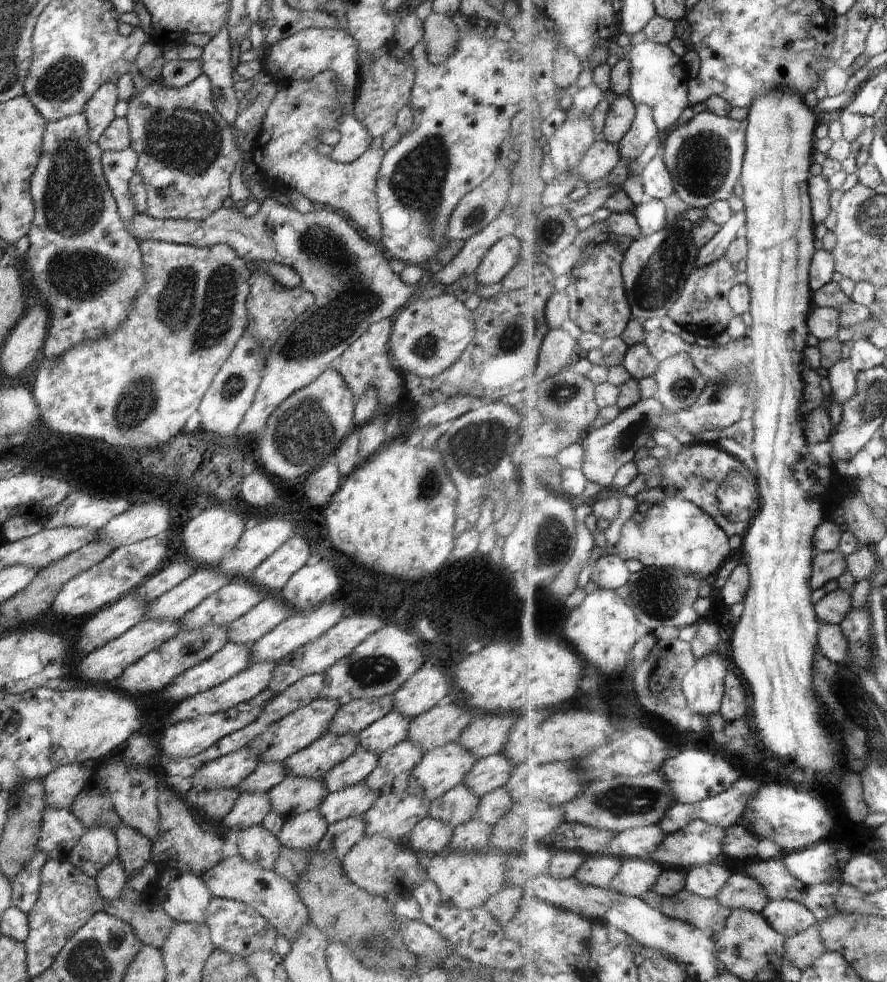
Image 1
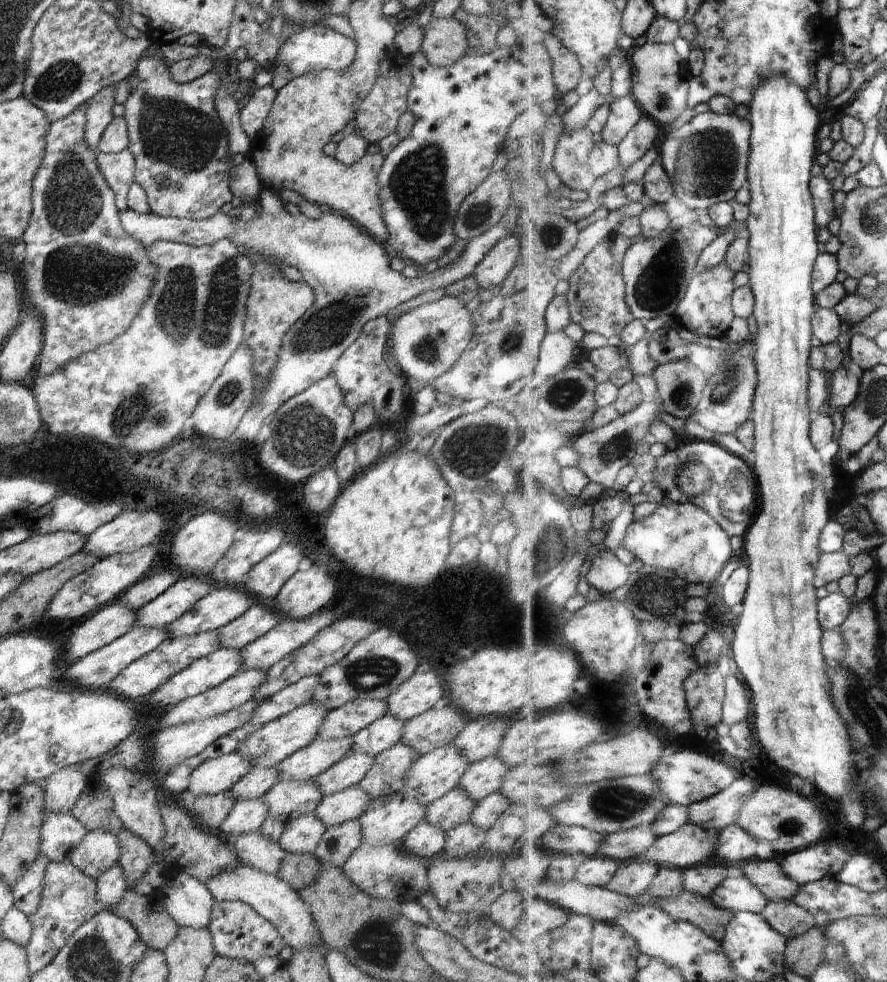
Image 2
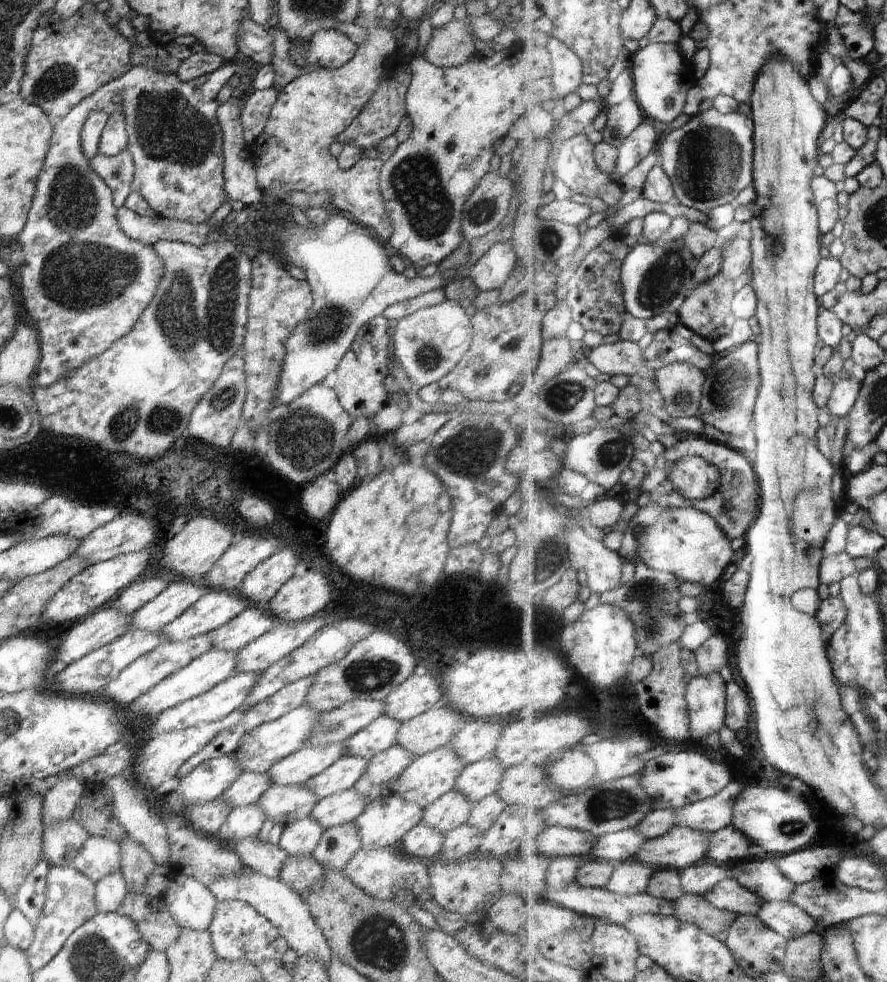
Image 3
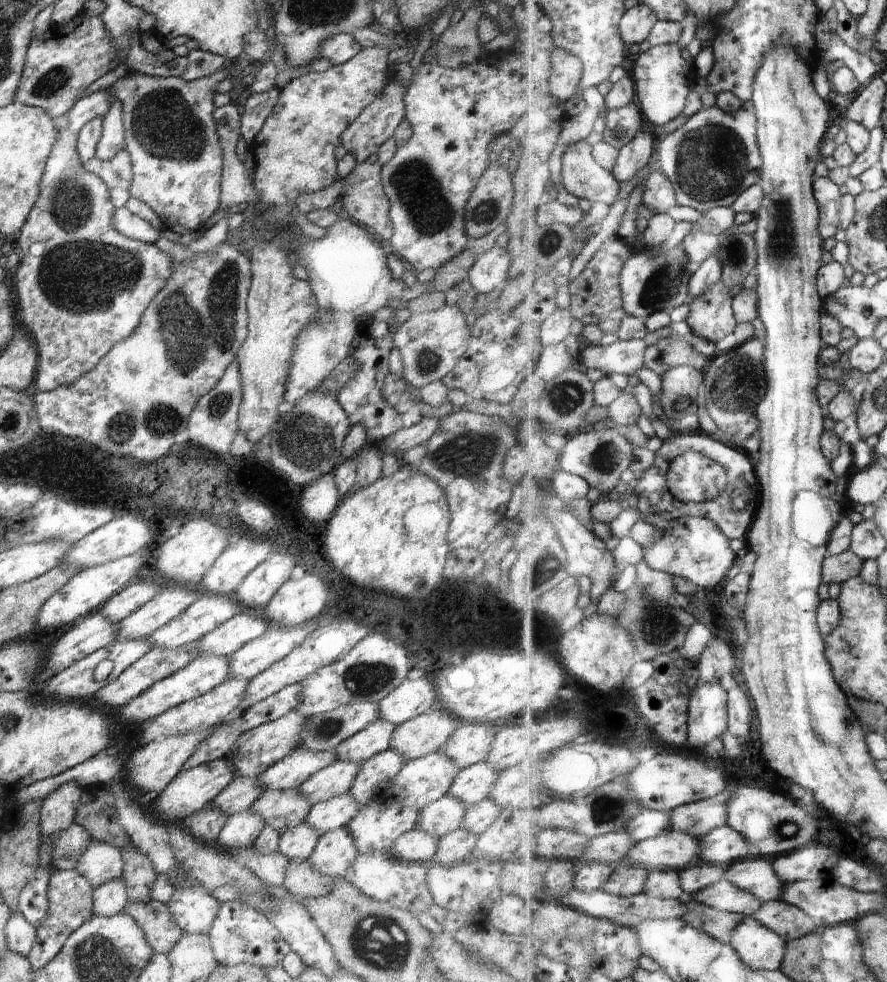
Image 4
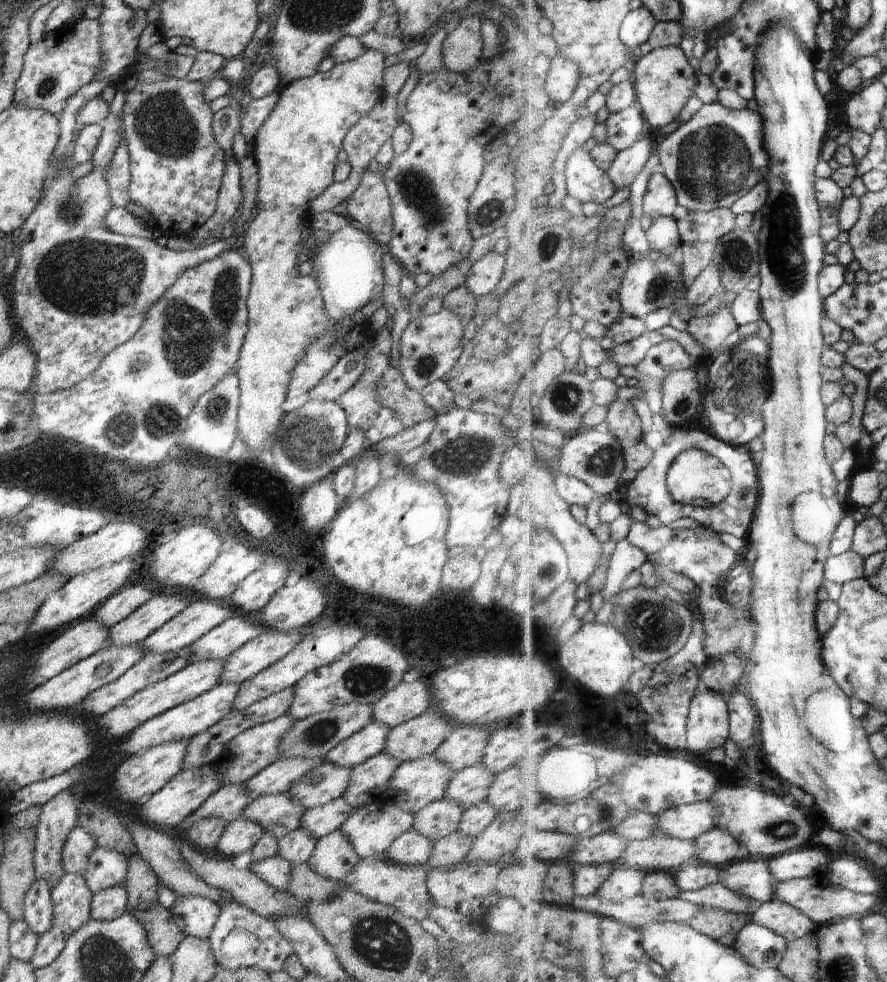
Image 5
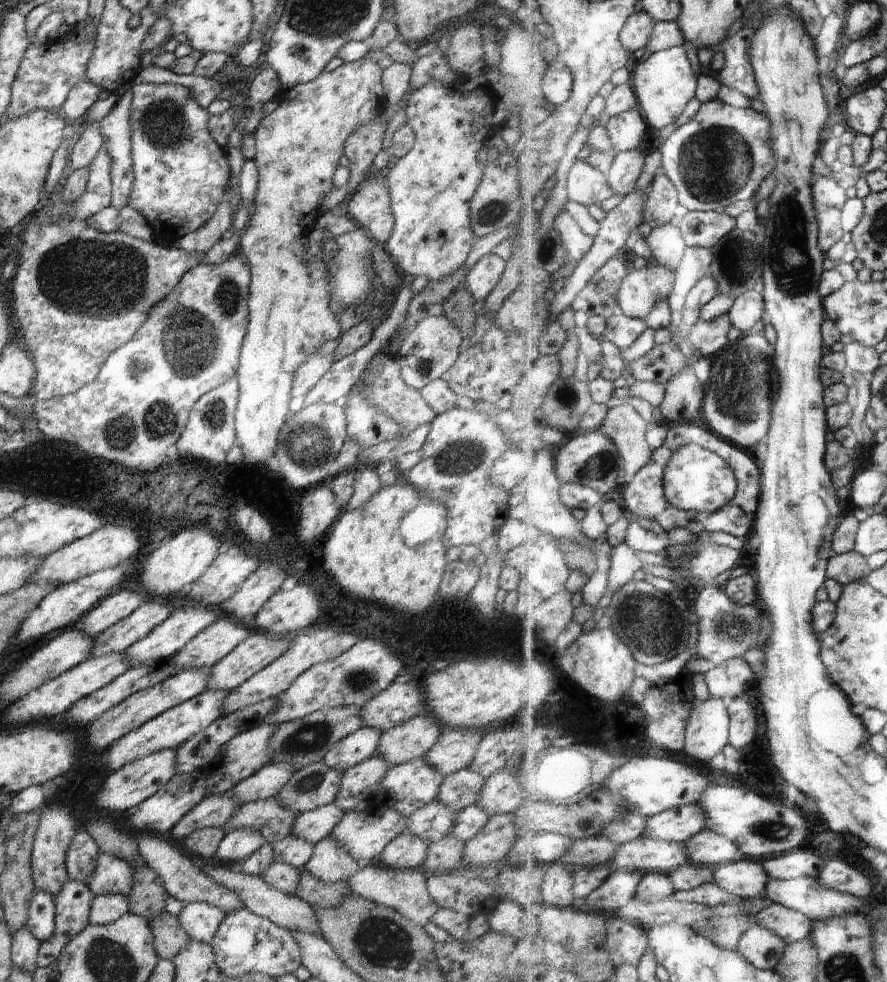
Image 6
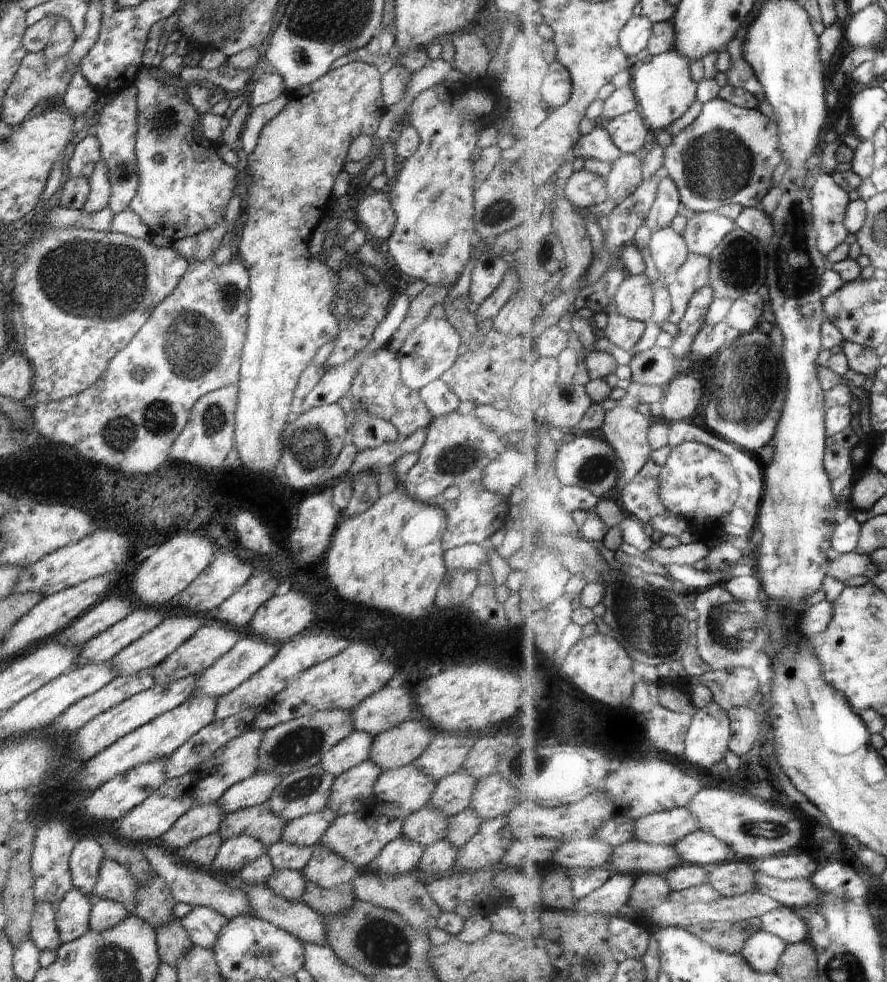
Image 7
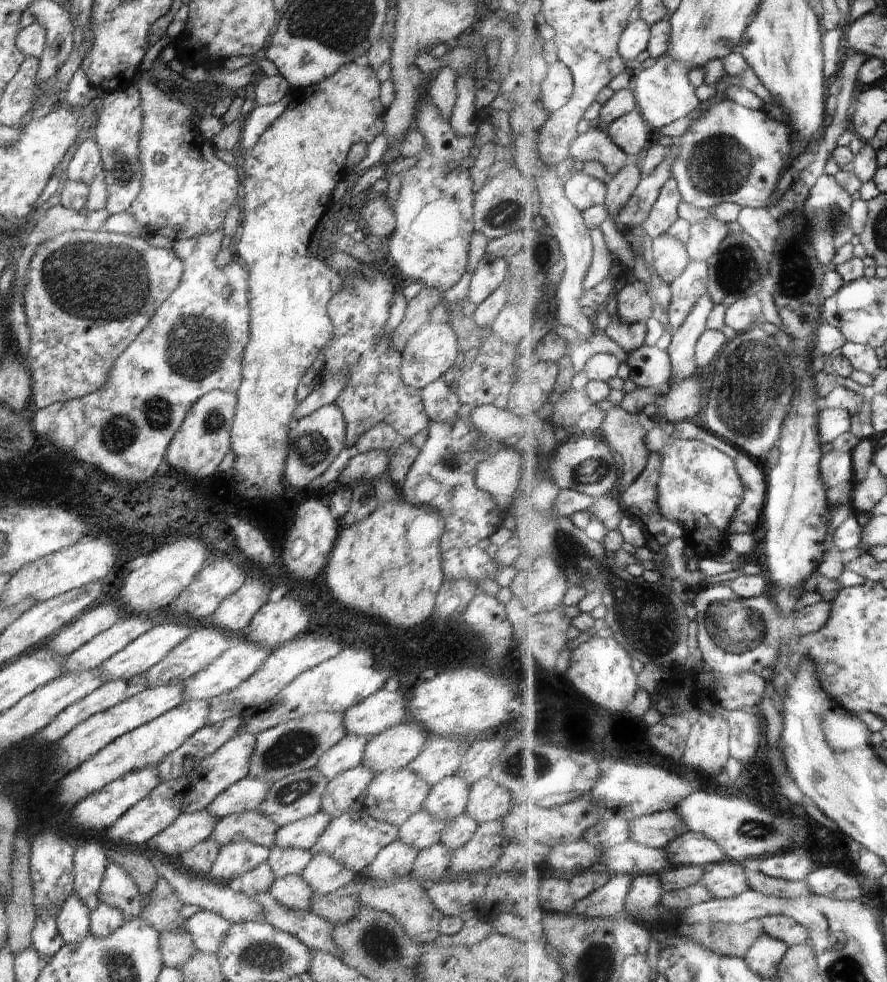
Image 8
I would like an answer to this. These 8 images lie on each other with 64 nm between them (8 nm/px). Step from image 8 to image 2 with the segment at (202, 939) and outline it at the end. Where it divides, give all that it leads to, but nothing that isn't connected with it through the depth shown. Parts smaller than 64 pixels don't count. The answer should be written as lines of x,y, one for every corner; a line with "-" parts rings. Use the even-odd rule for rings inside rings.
188,873
176,874
174,881
161,890
164,896
166,912
177,922
180,927
192,927
196,930
205,929
210,922
212,905
216,902
212,893
196,877

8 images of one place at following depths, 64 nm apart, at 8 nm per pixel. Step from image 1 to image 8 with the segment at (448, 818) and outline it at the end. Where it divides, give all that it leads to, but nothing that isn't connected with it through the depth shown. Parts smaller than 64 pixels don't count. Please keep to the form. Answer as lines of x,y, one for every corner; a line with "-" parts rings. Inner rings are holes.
418,811
399,826
397,840
419,851
441,842
445,822
432,818
426,811

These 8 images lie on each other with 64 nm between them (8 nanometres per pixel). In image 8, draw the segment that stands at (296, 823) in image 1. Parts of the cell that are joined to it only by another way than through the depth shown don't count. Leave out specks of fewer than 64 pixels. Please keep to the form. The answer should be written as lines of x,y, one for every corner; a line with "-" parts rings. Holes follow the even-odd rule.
274,845
267,863
271,866
275,878
281,879
288,875
300,875
312,857
313,854
306,849
282,848

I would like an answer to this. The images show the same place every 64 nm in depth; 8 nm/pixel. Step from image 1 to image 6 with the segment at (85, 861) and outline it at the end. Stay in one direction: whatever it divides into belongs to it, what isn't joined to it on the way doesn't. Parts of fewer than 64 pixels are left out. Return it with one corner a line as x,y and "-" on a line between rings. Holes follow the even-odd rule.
99,853
88,884
94,896
122,895
128,900
133,884
133,870
127,862
114,855

